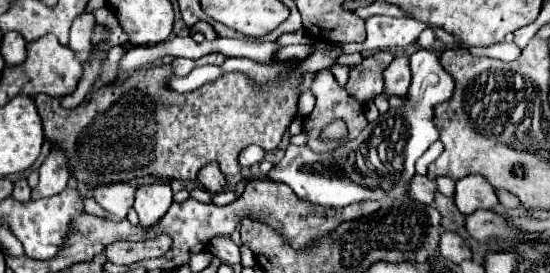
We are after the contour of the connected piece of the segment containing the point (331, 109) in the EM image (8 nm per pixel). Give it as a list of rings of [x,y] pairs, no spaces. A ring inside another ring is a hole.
[[[329,69],[319,71],[317,79],[313,81],[311,91],[313,91],[313,93],[315,93],[315,97],[317,97],[317,103],[315,103],[313,113],[305,119],[305,133],[307,133],[307,137],[309,137],[307,145],[309,145],[314,152],[327,152],[327,150],[331,152],[341,145],[341,141],[327,142],[321,141],[320,139],[323,127],[325,127],[325,125],[329,125],[331,121],[337,121],[337,119],[345,121],[345,125],[347,125],[347,141],[353,140],[353,137],[357,137],[359,135],[359,131],[363,131],[363,127],[367,125],[367,119],[365,119],[365,111],[363,111],[361,103],[359,103],[357,99],[353,99],[353,97],[351,97],[345,89],[341,89],[341,87],[337,85],[337,81],[335,81],[335,77],[333,77],[333,73],[331,73]]]

